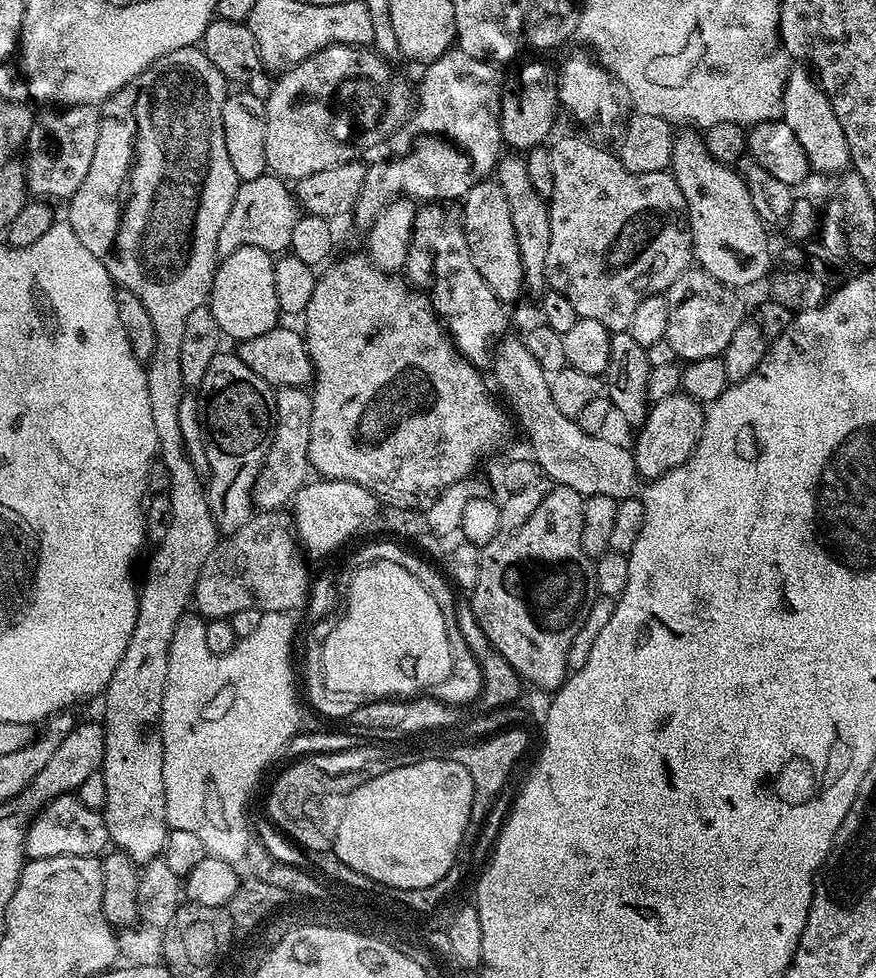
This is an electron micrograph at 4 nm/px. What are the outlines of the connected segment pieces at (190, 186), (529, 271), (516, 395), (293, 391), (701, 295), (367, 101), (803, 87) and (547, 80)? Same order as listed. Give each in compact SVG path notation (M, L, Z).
M193 46L183 48L182 50L174 50L170 54L163 56L161 60L155 60L146 71L138 74L138 78L134 78L129 84L122 86L122 90L118 90L109 100L104 101L100 108L100 124L132 124L134 148L142 148L140 164L138 164L140 168L134 166L130 170L130 204L116 204L116 228L114 228L114 234L110 236L110 248L98 246L98 238L78 238L78 242L82 242L82 246L86 246L86 250L90 250L94 254L94 258L98 258L103 262L108 273L112 275L113 281L119 287L133 292L138 298L138 302L142 302L142 306L146 306L146 314L150 314L150 322L154 322L156 345L154 346L154 354L151 360L147 361L146 364L148 393L150 394L151 416L154 418L154 434L156 435L158 445L158 460L159 463L164 463L165 470L172 475L168 480L168 489L166 489L167 498L172 504L170 530L166 530L166 538L162 538L162 542L151 549L152 557L148 560L148 573L145 574L144 580L142 576L142 583L139 585L137 622L134 623L134 630L130 635L129 645L126 646L125 654L122 656L122 660L118 662L113 677L110 678L109 684L106 685L102 693L102 701L104 700L104 717L102 717L102 723L104 725L104 737L106 738L106 754L104 755L104 767L102 769L104 781L106 782L106 802L102 809L102 815L108 827L109 841L137 866L149 864L150 861L157 859L163 853L164 843L170 831L168 819L166 818L166 794L164 793L164 779L162 778L164 747L162 746L162 738L160 737L160 711L162 710L162 698L164 697L166 678L168 677L170 642L174 638L174 630L178 626L178 622L189 611L190 605L193 603L196 594L196 583L200 577L202 566L206 566L206 558L210 558L210 554L218 543L216 523L214 522L212 511L208 505L205 481L202 479L202 476L200 480L199 474L196 473L199 472L197 465L192 463L192 460L188 457L188 452L184 448L182 428L178 426L178 406L182 402L182 398L186 395L186 387L182 380L181 371L181 339L182 334L185 333L186 316L192 310L204 306L209 299L212 291L212 279L216 273L216 265L218 263L216 254L218 250L218 230L222 230L222 222L226 222L226 214L230 214L230 206L234 202L234 194L238 187L234 168L230 166L230 154L226 154L226 138L222 130L222 106L224 105L226 95L226 89L224 87L226 87L225 78L216 69L214 62L210 62L210 58L206 58L206 54L199 47Z
M501 155L494 169L494 178L502 186L506 198L510 202L510 210L514 218L514 234L518 238L518 254L522 258L524 283L528 286L543 285L546 280L544 275L546 253L550 250L550 214L545 197L530 182L526 160L516 156L519 155Z
M523 339L501 340L494 349L490 368L496 371L496 380L508 399L510 412L512 407L511 415L514 420L516 415L521 430L528 435L528 444L532 447L531 459L536 461L537 468L547 479L570 486L570 490L585 498L628 498L633 495L632 487L638 481L638 473L631 451L612 440L603 440L603 435L583 432L573 417L562 414L562 410L554 406L554 398L550 398L549 377L538 366L538 362L534 362Z
M281 388L274 396L274 427L264 465L252 488L252 503L257 509L275 512L293 503L294 497L310 480L310 414L312 397L304 388Z
M689 266L666 293L670 319L666 321L664 339L674 346L674 354L684 362L720 356L745 319L740 300L733 289L706 274L699 266Z
M335 44L329 48L323 48L322 51L311 56L309 60L304 60L298 66L288 69L279 77L280 80L272 88L272 93L267 93L264 109L266 110L266 162L268 168L275 175L283 178L288 182L295 182L306 178L310 174L318 174L318 170L330 170L339 164L347 164L355 161L360 155L359 152L364 152L375 149L377 146L384 143L388 137L392 136L403 126L409 119L410 109L414 104L413 89L408 89L408 84L400 76L392 76L392 72L388 69L389 61L382 56L376 54L371 47L368 46L353 46L350 44Z
M796 66L789 71L788 81L784 87L784 110L782 118L790 130L794 130L794 138L802 144L802 150L808 156L808 166L813 173L828 172L827 174L839 174L849 167L852 155L846 142L846 134L842 134L842 126L830 106L827 94L820 88L820 81L807 67Z
M532 60L529 64L524 64L520 68L520 80L512 84L512 88L505 87L500 97L500 139L509 149L529 150L543 145L545 141L553 135L552 127L556 124L556 108L561 107L560 96L557 92L558 76L548 64L543 64L540 60Z

